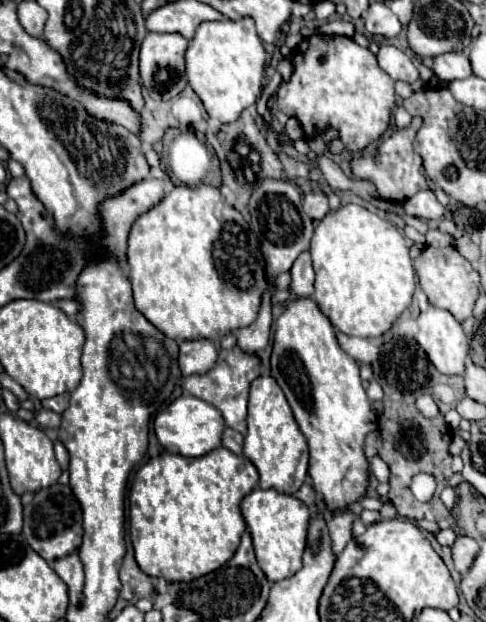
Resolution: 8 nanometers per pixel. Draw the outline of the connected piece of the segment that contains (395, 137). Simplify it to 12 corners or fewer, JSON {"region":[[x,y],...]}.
{"region":[[421,117],[395,129],[373,157],[351,155],[351,173],[385,201],[427,187],[413,151]]}

